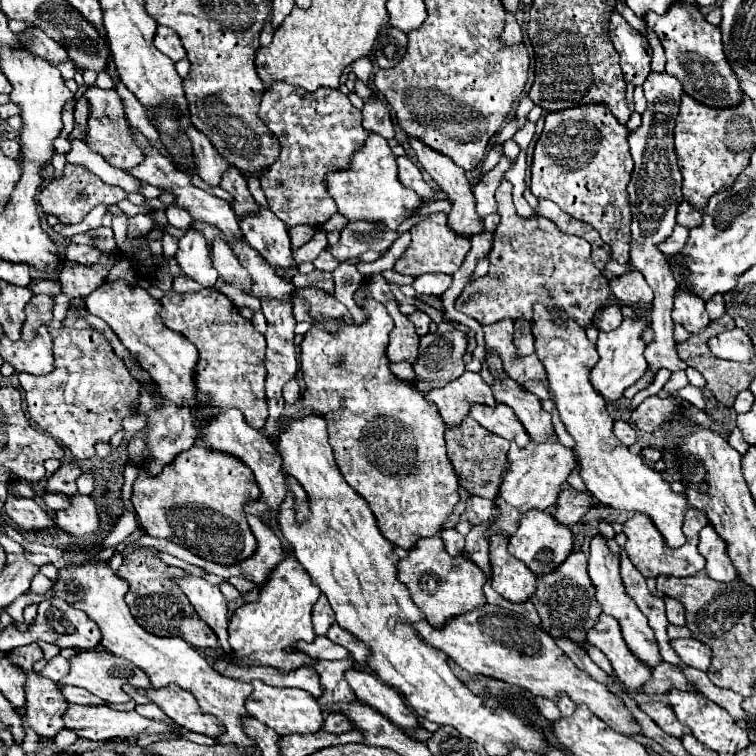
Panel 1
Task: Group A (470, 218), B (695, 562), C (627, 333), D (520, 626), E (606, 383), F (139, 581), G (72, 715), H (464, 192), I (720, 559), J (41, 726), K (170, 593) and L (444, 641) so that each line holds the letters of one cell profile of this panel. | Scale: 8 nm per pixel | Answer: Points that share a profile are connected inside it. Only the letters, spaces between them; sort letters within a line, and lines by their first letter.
A H
B
C E
D L
F K
G
I
J

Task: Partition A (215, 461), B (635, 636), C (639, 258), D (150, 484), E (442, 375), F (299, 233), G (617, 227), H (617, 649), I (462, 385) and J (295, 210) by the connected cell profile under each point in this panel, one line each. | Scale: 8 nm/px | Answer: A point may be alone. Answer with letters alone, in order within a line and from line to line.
A D
B
C
E
F
G
H
I
J

